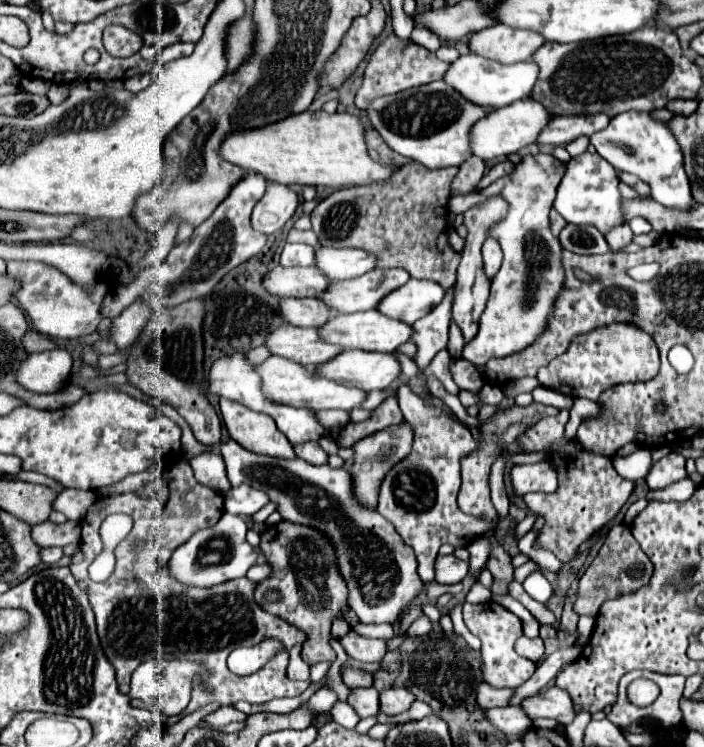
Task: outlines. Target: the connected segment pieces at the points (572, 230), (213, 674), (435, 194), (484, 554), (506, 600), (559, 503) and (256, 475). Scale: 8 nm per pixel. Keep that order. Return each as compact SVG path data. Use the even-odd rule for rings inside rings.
M566 224L560 232L562 248L576 252L576 254L606 254L610 252L604 234L596 230L596 226L588 224Z
M134 492L126 496L114 494L114 496L98 498L88 508L88 514L82 520L82 546L80 548L86 558L84 562L70 566L78 586L88 594L90 606L96 614L96 628L98 628L100 644L108 662L116 670L118 690L122 694L128 694L132 672L144 660L160 658L160 660L200 662L204 670L208 670L206 674L210 678L208 684L212 686L212 694L206 694L200 686L194 686L190 704L180 714L180 718L196 712L198 708L204 708L210 702L218 702L220 706L230 706L238 700L264 704L272 698L298 696L300 692L304 692L306 690L304 682L290 680L286 676L286 658L290 658L288 652L280 652L262 670L244 678L228 670L226 658L232 652L232 648L254 646L262 642L264 638L278 638L286 644L286 648L290 648L292 632L286 632L284 626L280 626L280 618L260 610L260 606L254 600L256 584L250 582L248 578L230 580L224 584L216 584L212 588L188 588L188 586L180 586L180 582L172 582L168 574L158 572L158 546L160 546L156 538L156 526L160 526L158 518L160 516L156 514L156 498L146 498ZM114 512L130 514L134 518L134 528L128 534L128 538L122 540L114 550L118 562L112 576L104 582L94 582L88 576L88 566L104 548L98 530L100 530L102 520ZM136 538L142 538L146 542L146 546L142 546L140 552L130 550L130 542Z
M408 162L396 170L386 182L372 182L366 186L342 188L318 202L312 212L312 230L322 246L332 248L360 248L376 256L376 268L404 268L412 278L438 282L442 288L450 288L456 282L456 268L460 254L454 252L446 236L446 214L450 198L450 182L456 176L456 168L424 170L418 162Z
M476 538L476 542L472 542L468 546L468 552L470 552L470 574L478 574L484 564L486 564L486 558L488 558L488 550L490 550L490 544L486 538Z
M506 594L506 596L492 596L492 600L500 602L504 608L508 608L510 612L514 612L514 614L522 620L522 624L524 624L524 636L528 636L528 638L538 638L538 628L540 628L540 624L538 624L538 620L536 620L520 602L516 602L514 598L510 598L508 594Z
M560 410L556 416L548 416L548 418L540 418L534 426L530 426L526 432L522 432L516 440L516 444L524 450L524 452L546 452L550 454L550 464L556 468L558 474L558 488L554 494L526 494L524 496L524 504L528 506L528 510L532 510L534 514L542 516L546 522L538 532L538 538L534 542L534 548L542 548L542 550L550 550L560 562L570 562L572 558L576 558L576 550L582 542L586 542L594 532L598 532L600 528L604 528L622 508L622 504L628 500L628 496L634 490L634 482L624 480L612 466L610 458L594 454L584 450L584 446L578 440L564 440L564 426L568 422L568 410Z
M228 440L220 446L220 456L226 466L226 476L232 486L250 484L256 490L264 490L272 502L278 504L278 512L288 522L300 522L308 526L316 526L318 530L326 532L332 544L336 546L340 572L344 574L344 580L348 584L350 592L350 608L356 612L358 620L364 624L396 624L402 616L402 612L414 602L414 598L424 590L424 582L416 572L416 556L410 546L402 542L402 538L396 534L394 526L388 524L388 520L378 510L368 510L356 502L352 494L352 478L342 468L330 468L308 464L300 458L294 460L282 460L282 458L270 458L260 456L244 450L238 442Z

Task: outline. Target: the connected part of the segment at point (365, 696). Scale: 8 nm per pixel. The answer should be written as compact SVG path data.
M352 688L348 696L348 704L358 712L360 718L378 714L378 690L370 688Z

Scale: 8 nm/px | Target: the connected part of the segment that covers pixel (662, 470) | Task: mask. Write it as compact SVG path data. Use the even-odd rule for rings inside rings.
M670 452L662 460L654 462L650 474L646 476L646 482L650 490L660 490L672 482L678 482L686 478L686 468L684 468L684 456L678 452Z

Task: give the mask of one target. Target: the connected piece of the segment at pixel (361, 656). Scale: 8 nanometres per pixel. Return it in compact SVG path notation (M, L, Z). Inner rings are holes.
M348 632L342 640L340 640L342 648L346 650L346 654L358 662L380 662L386 654L386 644L384 640L376 638L376 640L370 640L370 638L362 638L358 636L356 632Z

